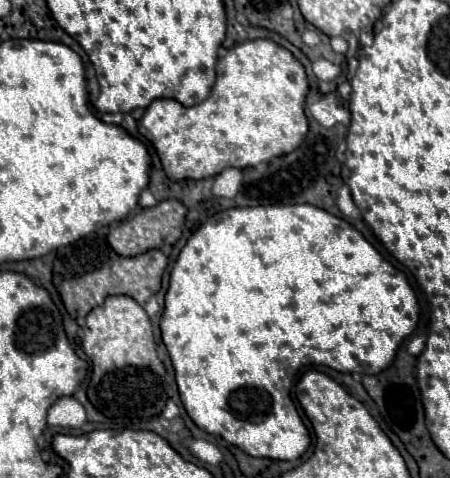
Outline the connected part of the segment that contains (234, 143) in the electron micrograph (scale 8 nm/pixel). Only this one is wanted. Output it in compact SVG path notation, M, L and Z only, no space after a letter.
M271 39L243 41L217 61L217 81L207 97L199 105L185 107L175 99L155 99L139 123L143 137L153 141L157 155L161 157L163 169L173 181L181 179L205 179L219 175L229 167L255 167L259 163L269 163L273 157L287 155L297 149L309 131L309 121L305 117L305 99L309 93L309 81L305 67L291 51L281 47Z

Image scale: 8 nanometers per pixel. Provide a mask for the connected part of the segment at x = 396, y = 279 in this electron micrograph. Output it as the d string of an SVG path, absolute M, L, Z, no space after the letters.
M309 203L257 205L257 207L233 207L215 213L213 217L207 219L205 225L199 227L197 233L193 233L193 237L181 249L171 271L169 291L165 295L165 311L161 319L161 333L163 333L163 343L175 367L175 381L179 387L181 401L197 427L205 429L211 435L223 437L227 443L237 445L239 449L243 449L253 457L293 461L299 459L311 445L309 431L301 421L289 393L295 373L307 365L327 365L343 373L379 373L393 361L397 347L403 343L403 339L407 339L415 331L417 321L419 321L419 305L407 277L395 275L395 267L389 261L385 261L381 253L351 223Z

